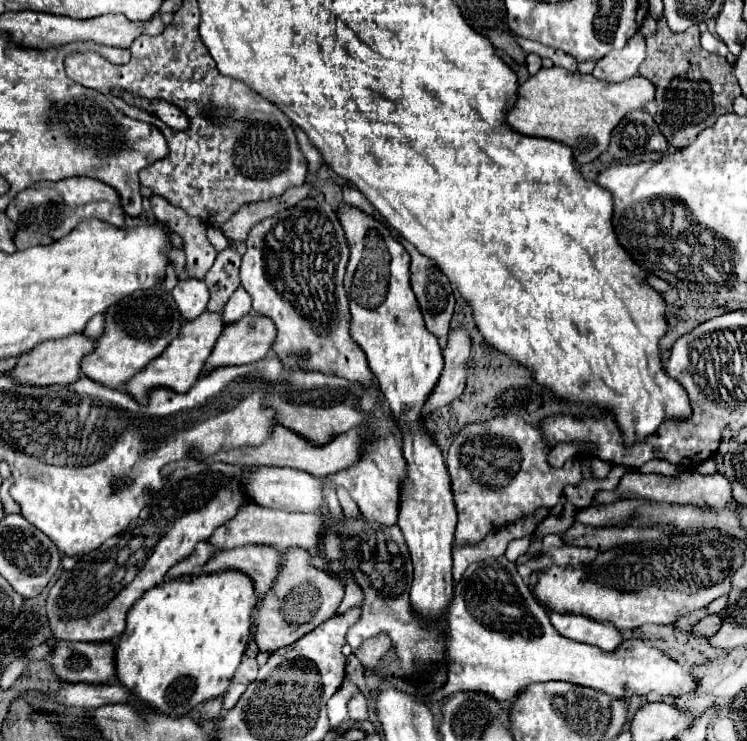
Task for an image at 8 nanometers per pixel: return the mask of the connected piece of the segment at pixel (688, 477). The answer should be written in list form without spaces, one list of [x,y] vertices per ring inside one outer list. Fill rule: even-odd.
[[[681,472],[679,476],[661,476],[661,474],[627,474],[617,486],[619,492],[633,492],[639,498],[655,500],[655,502],[671,502],[671,504],[699,504],[699,506],[713,506],[723,508],[731,498],[731,484],[721,474],[703,476],[699,472]]]

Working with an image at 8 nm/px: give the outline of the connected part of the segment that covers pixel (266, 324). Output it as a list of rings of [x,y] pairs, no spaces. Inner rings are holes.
[[[247,314],[241,320],[227,324],[211,352],[211,356],[205,360],[205,368],[203,372],[211,372],[219,366],[237,366],[237,364],[253,364],[259,362],[267,356],[267,352],[271,350],[271,344],[275,340],[275,326],[271,324],[271,320],[267,320],[265,316],[255,316],[255,314]]]

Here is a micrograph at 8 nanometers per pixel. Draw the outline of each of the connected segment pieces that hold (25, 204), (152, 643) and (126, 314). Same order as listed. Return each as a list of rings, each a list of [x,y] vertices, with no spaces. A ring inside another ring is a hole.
[[[67,178],[61,182],[31,184],[31,188],[15,196],[15,200],[7,206],[5,212],[17,224],[17,228],[49,234],[55,240],[71,232],[79,224],[79,220],[97,218],[117,228],[123,228],[125,224],[125,216],[123,216],[123,208],[117,192],[113,192],[111,186],[91,178]]]
[[[243,572],[191,576],[189,584],[187,580],[173,578],[159,584],[159,588],[151,588],[127,612],[127,626],[115,646],[117,680],[137,704],[145,706],[143,712],[159,712],[171,718],[185,716],[197,704],[223,696],[251,640],[251,612],[255,602],[253,584]]]
[[[161,288],[137,290],[105,310],[105,330],[89,354],[81,360],[81,372],[89,380],[107,388],[123,388],[125,382],[141,372],[149,360],[159,356],[167,344],[179,334],[181,316],[171,294]]]

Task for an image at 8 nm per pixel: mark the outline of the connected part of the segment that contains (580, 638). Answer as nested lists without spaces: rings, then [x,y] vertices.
[[[551,612],[551,624],[561,632],[561,636],[575,642],[587,642],[605,652],[617,650],[617,646],[623,642],[621,634],[617,636],[617,628],[613,624],[587,620],[583,616],[563,616]]]

